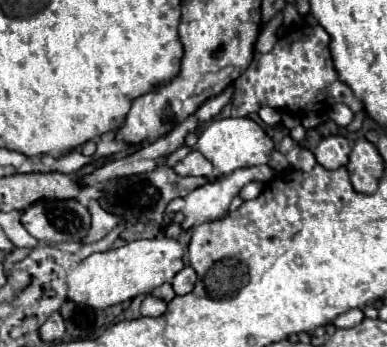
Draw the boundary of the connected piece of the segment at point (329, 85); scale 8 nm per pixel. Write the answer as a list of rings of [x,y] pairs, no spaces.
[[[320,25],[313,27],[302,26],[292,29],[284,34],[276,42],[274,50],[268,54],[254,54],[254,62],[250,68],[234,82],[234,98],[232,98],[232,116],[248,116],[252,112],[258,112],[262,106],[272,106],[284,112],[308,112],[316,110],[318,104],[322,106],[334,106],[334,104],[348,104],[354,112],[360,110],[360,102],[354,98],[352,90],[338,78],[338,72],[334,68],[332,56],[330,56],[330,36]]]

